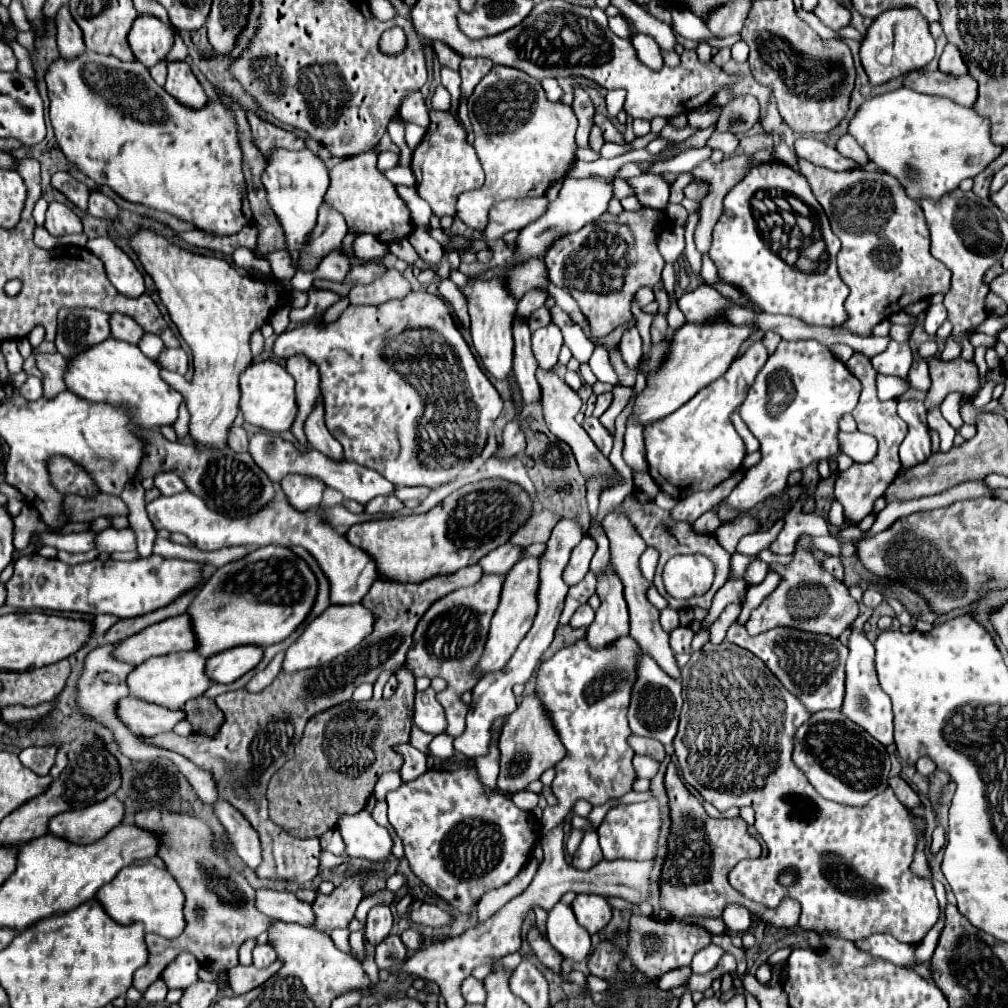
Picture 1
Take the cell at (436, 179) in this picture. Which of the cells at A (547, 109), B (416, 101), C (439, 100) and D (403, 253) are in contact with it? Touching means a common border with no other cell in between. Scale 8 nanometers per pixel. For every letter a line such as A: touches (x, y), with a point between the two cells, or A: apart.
A: touches (483, 178)
B: touches (429, 119)
C: touches (442, 109)
D: apart

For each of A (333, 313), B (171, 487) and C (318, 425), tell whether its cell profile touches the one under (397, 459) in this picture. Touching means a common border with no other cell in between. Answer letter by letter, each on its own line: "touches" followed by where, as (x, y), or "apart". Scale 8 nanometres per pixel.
A: touches (337, 318)
B: apart
C: touches (328, 429)

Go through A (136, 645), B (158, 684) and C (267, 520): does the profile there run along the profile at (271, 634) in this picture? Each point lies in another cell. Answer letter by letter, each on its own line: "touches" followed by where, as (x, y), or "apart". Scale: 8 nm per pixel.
A: touches (191, 629)
B: touches (200, 654)
C: touches (271, 544)

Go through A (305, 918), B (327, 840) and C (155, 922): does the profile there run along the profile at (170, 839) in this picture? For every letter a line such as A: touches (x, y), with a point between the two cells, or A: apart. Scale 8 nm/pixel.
A: touches (258, 908)
B: apart
C: touches (183, 908)

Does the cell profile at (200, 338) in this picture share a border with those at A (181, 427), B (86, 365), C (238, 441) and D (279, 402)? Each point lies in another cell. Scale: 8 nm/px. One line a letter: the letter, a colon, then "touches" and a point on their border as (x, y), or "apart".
A: touches (189, 416)
B: touches (171, 386)
C: touches (228, 435)
D: touches (239, 386)

